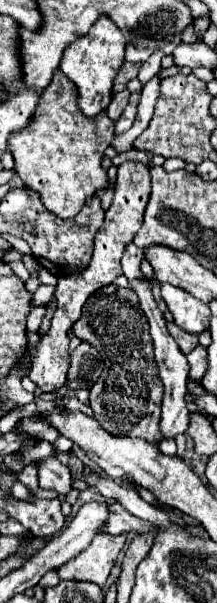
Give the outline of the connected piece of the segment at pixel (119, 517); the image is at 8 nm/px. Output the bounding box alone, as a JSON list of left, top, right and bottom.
[101,502,159,534]

